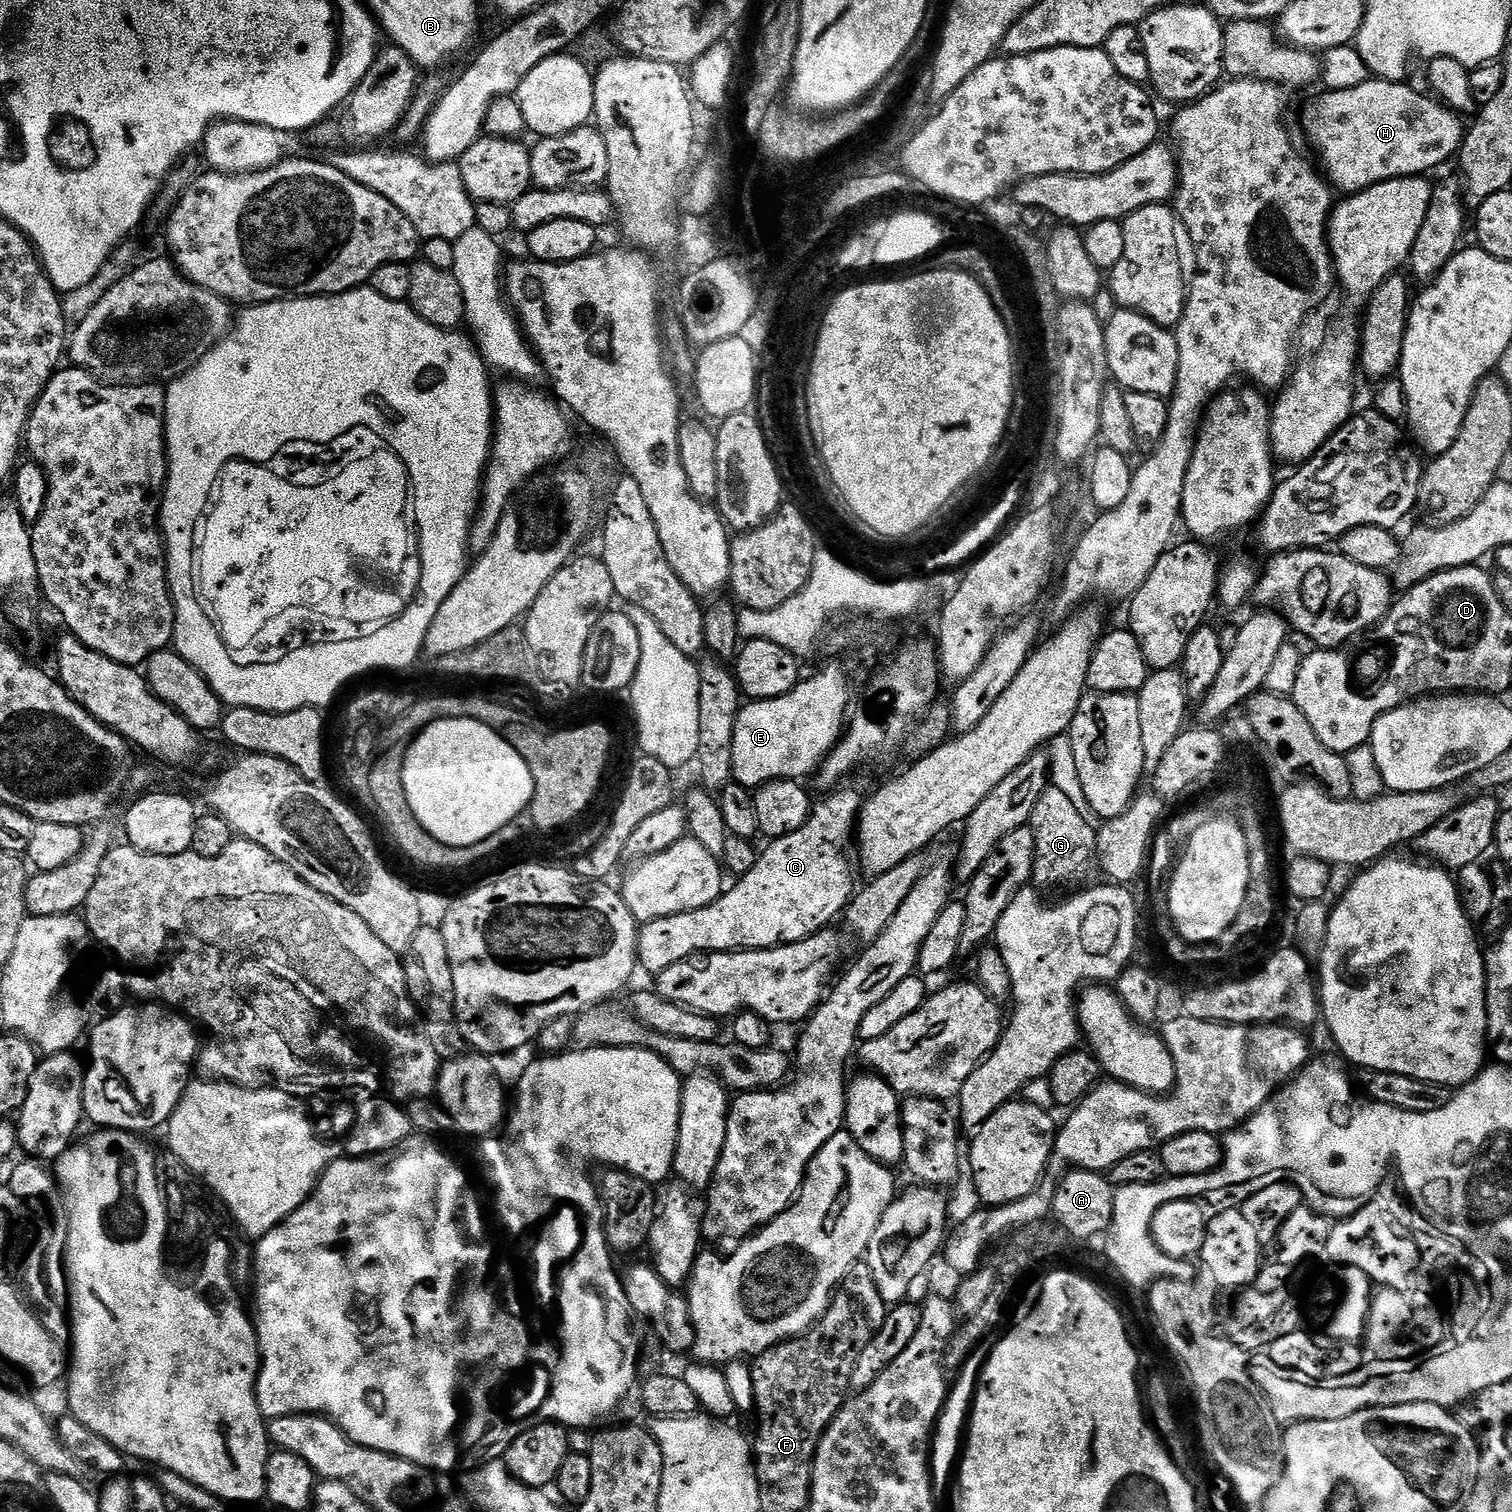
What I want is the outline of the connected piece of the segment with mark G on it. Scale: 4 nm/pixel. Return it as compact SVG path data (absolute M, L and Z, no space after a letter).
M1051 784L1035 803L1028 827L1034 832L1035 860L1032 881L1037 887L1052 886L1072 878L1095 859L1097 827L1085 822L1075 805L1071 804L1070 798Z

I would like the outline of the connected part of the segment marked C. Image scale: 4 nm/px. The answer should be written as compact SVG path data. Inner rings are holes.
M840 786L835 790L829 791L825 800L816 800L812 805L806 822L798 830L794 830L785 836L777 836L771 841L772 844L768 849L761 851L757 855L754 862L754 870L750 870L750 874L739 877L735 881L736 885L729 887L721 892L720 897L714 902L710 902L710 906L699 908L698 910L690 910L689 912L679 912L673 916L666 918L658 918L657 920L645 920L639 925L636 933L636 958L641 969L644 968L651 974L659 974L662 970L666 970L666 966L674 966L674 962L682 962L697 954L711 954L713 952L734 952L737 950L751 950L753 948L777 948L779 944L793 944L794 942L802 942L806 938L810 938L814 933L820 932L833 923L832 919L836 915L843 913L847 909L848 901L854 895L854 887L852 888L852 864L854 868L854 860L848 857L848 847L853 847L854 833L858 828L858 817L862 807L862 795L856 788L844 788L848 786Z

